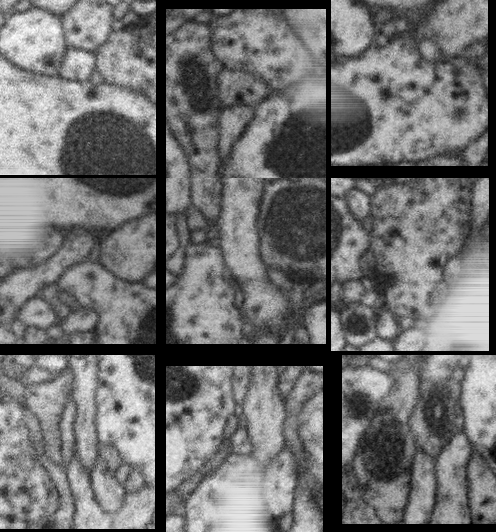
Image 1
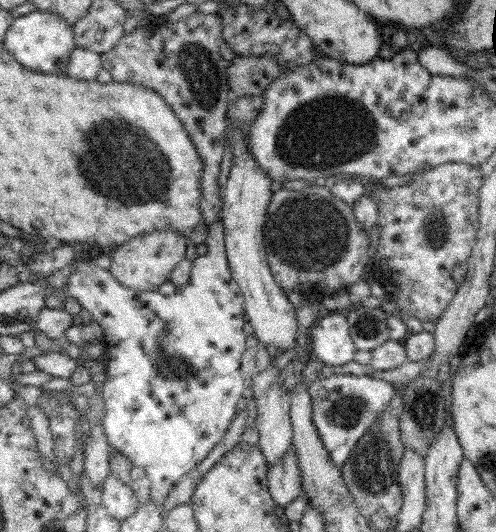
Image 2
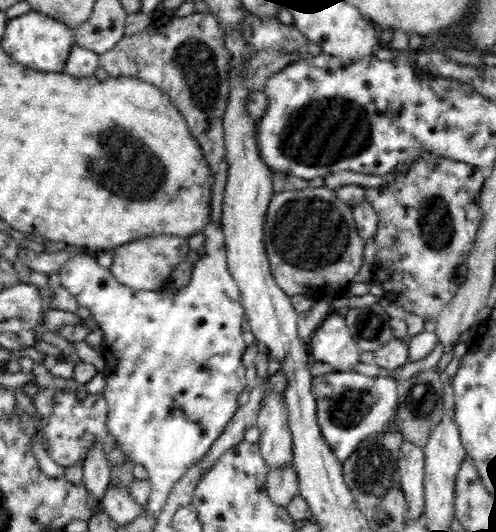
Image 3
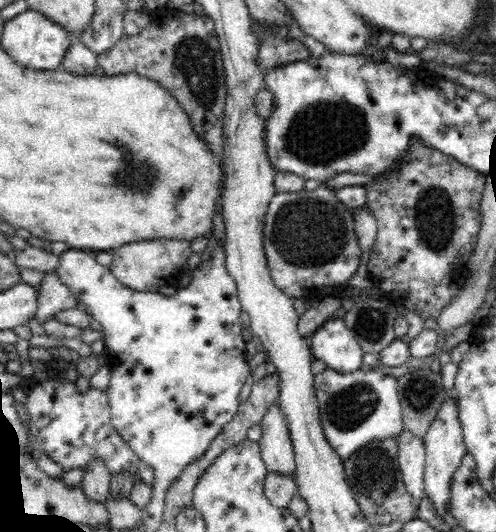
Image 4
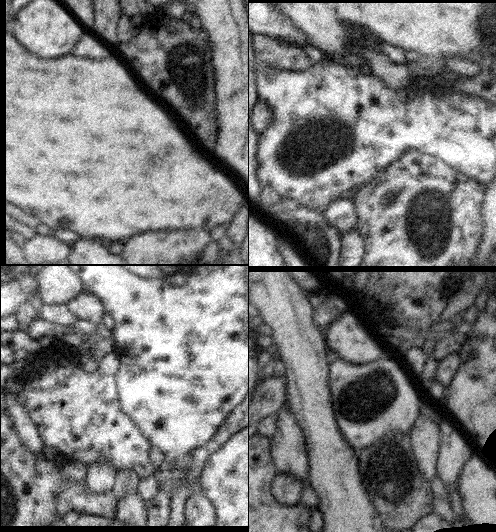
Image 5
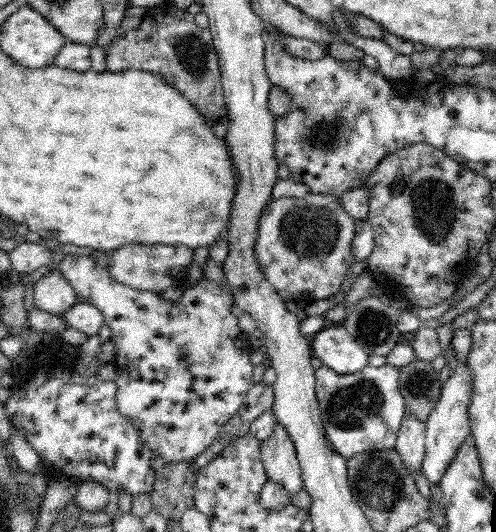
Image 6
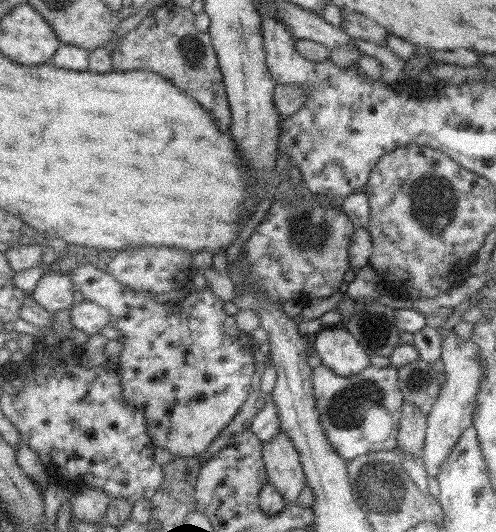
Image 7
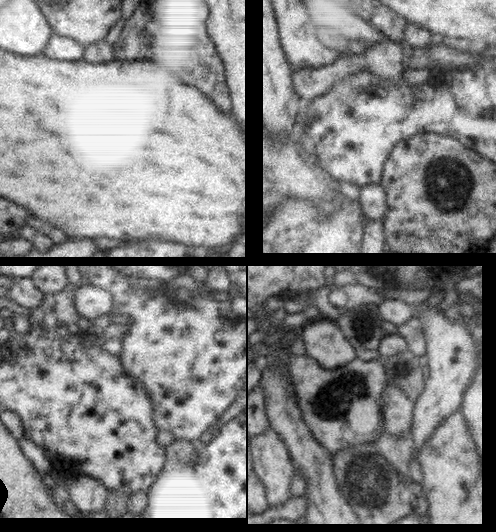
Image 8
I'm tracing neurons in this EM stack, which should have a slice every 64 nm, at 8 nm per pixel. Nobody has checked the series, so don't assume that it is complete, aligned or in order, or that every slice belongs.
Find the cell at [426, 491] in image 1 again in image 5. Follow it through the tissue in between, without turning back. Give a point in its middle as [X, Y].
[426, 437]

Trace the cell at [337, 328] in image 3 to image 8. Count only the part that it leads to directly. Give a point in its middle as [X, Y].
[326, 344]

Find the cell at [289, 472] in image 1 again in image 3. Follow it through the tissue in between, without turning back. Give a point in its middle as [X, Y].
[282, 485]

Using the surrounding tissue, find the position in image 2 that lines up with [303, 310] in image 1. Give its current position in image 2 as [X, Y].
[308, 321]

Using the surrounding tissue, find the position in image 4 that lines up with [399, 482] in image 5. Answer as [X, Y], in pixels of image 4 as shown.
[387, 489]

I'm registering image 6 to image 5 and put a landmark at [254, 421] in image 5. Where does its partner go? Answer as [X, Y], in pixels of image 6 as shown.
[245, 424]

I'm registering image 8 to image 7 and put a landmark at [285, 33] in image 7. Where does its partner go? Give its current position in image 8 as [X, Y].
[300, 19]

